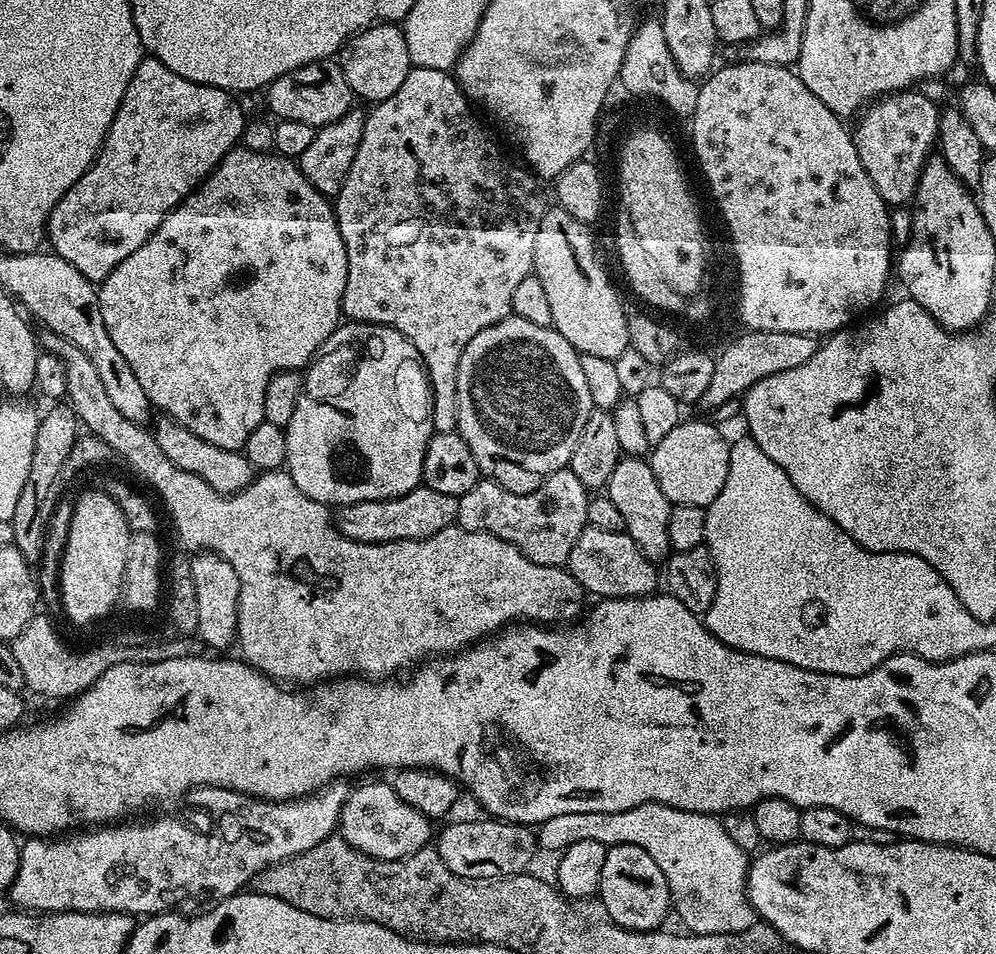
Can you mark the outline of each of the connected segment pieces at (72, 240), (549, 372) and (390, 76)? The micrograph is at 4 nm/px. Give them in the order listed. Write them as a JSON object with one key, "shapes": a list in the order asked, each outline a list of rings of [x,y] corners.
{"shapes":[[[[151,58],[141,59],[140,65],[134,70],[134,78],[130,78],[130,86],[126,86],[126,94],[118,106],[118,114],[114,114],[114,122],[110,126],[108,137],[104,140],[103,148],[96,155],[95,162],[88,167],[86,174],[82,174],[82,178],[78,178],[78,182],[74,182],[74,186],[70,186],[70,190],[66,190],[66,194],[62,194],[62,198],[48,215],[46,240],[47,243],[52,243],[49,244],[51,251],[61,256],[66,262],[70,262],[70,266],[77,268],[87,280],[99,282],[106,279],[120,262],[130,258],[130,254],[134,254],[134,250],[138,250],[138,246],[142,246],[142,242],[146,242],[150,234],[158,230],[166,214],[170,214],[170,210],[177,208],[180,201],[189,196],[220,165],[224,155],[241,143],[245,123],[246,117],[240,109],[239,99],[225,88],[190,82],[190,78],[182,78],[182,74],[174,74],[174,70],[162,66],[162,62]]],[[[509,314],[505,320],[499,320],[494,326],[486,326],[470,342],[466,342],[466,350],[462,350],[462,358],[458,362],[458,378],[456,389],[458,390],[458,406],[456,407],[456,426],[460,437],[470,446],[474,458],[482,466],[487,465],[487,460],[505,460],[524,472],[537,472],[537,477],[543,478],[549,472],[557,472],[560,468],[567,468],[572,463],[574,446],[578,446],[578,438],[582,434],[582,426],[586,426],[586,418],[594,410],[590,398],[590,386],[586,386],[586,374],[582,374],[581,353],[577,352],[566,338],[555,328],[546,326],[534,326],[534,322],[526,322],[526,318],[518,318]]],[[[381,22],[370,28],[363,28],[349,38],[338,56],[338,63],[353,97],[371,102],[390,98],[406,82],[406,74],[414,66],[410,50],[406,46],[403,27],[392,22]]]]}

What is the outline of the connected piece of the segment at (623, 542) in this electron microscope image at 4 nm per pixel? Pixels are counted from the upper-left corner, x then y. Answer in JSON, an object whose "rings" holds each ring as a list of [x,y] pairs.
{"rings":[[[591,526],[578,534],[578,542],[574,542],[574,550],[570,550],[570,558],[566,565],[568,572],[584,588],[585,593],[596,595],[596,598],[613,596],[651,596],[657,591],[658,568],[653,561],[642,554],[642,550],[628,536],[627,531],[611,532],[598,530]]]}

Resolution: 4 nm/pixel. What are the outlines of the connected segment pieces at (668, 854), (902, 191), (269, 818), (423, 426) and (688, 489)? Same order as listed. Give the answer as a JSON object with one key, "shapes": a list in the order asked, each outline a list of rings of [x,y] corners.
{"shapes":[[[[643,803],[640,806],[631,807],[630,810],[608,812],[608,811],[587,811],[586,814],[560,814],[555,818],[550,818],[546,823],[539,825],[537,829],[537,845],[541,851],[548,850],[553,854],[564,851],[575,842],[594,841],[609,848],[614,845],[638,845],[642,850],[646,850],[650,858],[657,862],[658,868],[666,876],[668,886],[668,898],[671,911],[674,916],[687,927],[685,928],[691,935],[701,936],[702,934],[712,933],[738,933],[741,934],[749,929],[750,926],[758,922],[756,909],[749,902],[748,898],[748,866],[750,863],[749,853],[746,853],[740,846],[737,846],[726,832],[722,821],[717,816],[698,814],[697,811],[678,810],[677,807],[666,806],[664,803]]],[[[920,90],[881,96],[859,113],[852,132],[858,158],[862,158],[862,166],[866,174],[870,174],[870,182],[874,182],[874,190],[878,190],[889,206],[907,205],[915,197],[924,164],[933,155],[940,138],[941,109],[936,108],[926,93],[916,91]]],[[[328,784],[310,796],[275,802],[257,800],[255,796],[229,788],[193,788],[191,799],[201,800],[205,810],[216,816],[216,825],[208,833],[168,816],[145,824],[120,822],[115,826],[76,830],[59,838],[25,839],[20,849],[18,878],[14,878],[10,889],[16,903],[13,905],[29,912],[126,912],[133,918],[147,918],[161,912],[188,914],[201,906],[221,904],[237,892],[245,891],[262,870],[310,850],[310,846],[318,846],[318,842],[333,835],[350,791],[346,785]]],[[[341,323],[307,365],[304,393],[286,429],[286,470],[314,502],[339,506],[398,498],[421,487],[426,446],[434,435],[432,386],[418,350],[389,324]]],[[[685,419],[651,449],[650,463],[654,478],[658,478],[662,494],[666,494],[672,505],[685,504],[707,509],[714,498],[718,498],[718,490],[722,490],[726,482],[730,466],[730,444],[727,439],[724,441],[723,434],[719,432],[721,429],[715,423],[707,422]]]]}

